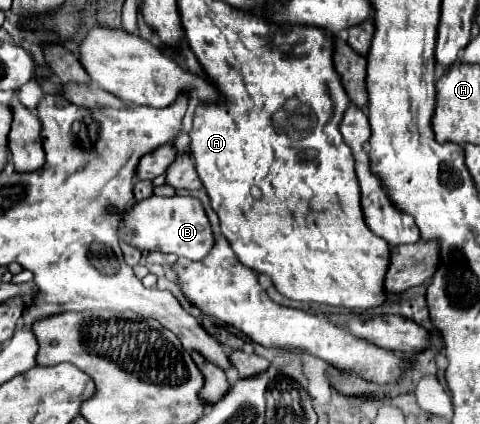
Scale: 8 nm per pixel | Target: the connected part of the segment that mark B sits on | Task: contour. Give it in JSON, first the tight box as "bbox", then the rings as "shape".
{"bbox":[122,196,214,260],"shape":[[[150,196],[128,208],[122,214],[124,242],[142,250],[160,250],[164,254],[176,254],[190,260],[204,260],[214,248],[214,232],[210,228],[204,206],[194,196]]]}

